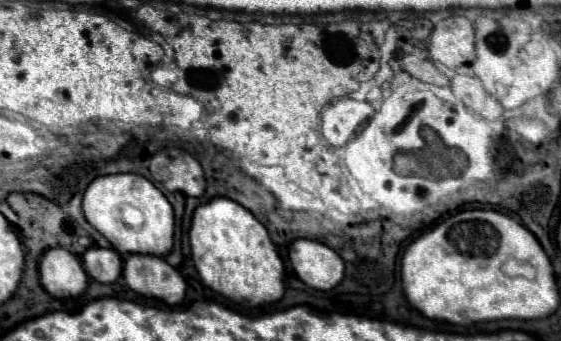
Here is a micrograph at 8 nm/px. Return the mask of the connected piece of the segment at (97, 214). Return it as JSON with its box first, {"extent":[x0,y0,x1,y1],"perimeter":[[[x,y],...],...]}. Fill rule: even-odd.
{"extent":[83,174,175,256],"perimeter":[[[109,174],[95,178],[83,196],[83,212],[87,222],[99,230],[111,246],[121,254],[149,252],[151,256],[167,256],[173,250],[175,216],[169,200],[159,188],[139,174]],[[127,210],[141,212],[141,226],[137,228],[137,212],[127,216]]]}

